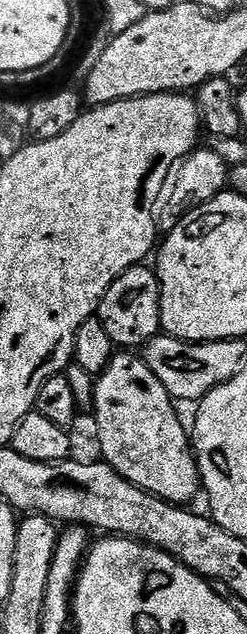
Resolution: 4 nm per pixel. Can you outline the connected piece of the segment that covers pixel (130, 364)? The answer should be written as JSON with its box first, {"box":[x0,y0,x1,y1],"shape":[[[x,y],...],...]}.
{"box":[92,351,202,506],"shape":[[[122,351],[110,360],[106,370],[97,374],[94,382],[92,416],[99,425],[102,461],[136,487],[170,501],[189,506],[202,489],[198,459],[192,452],[188,429],[182,426],[174,410],[175,398],[152,375],[141,356]]]}

